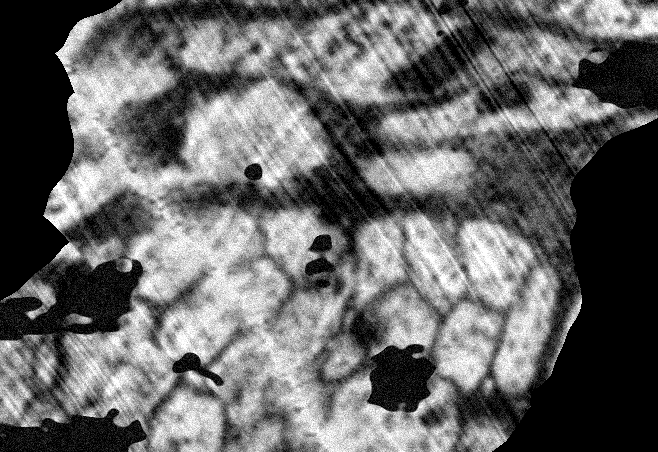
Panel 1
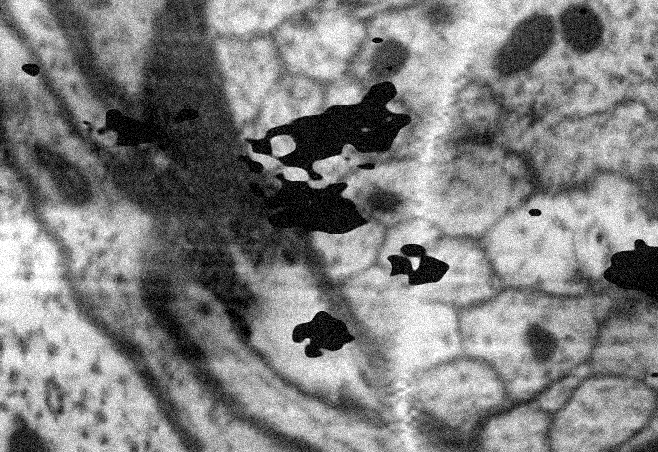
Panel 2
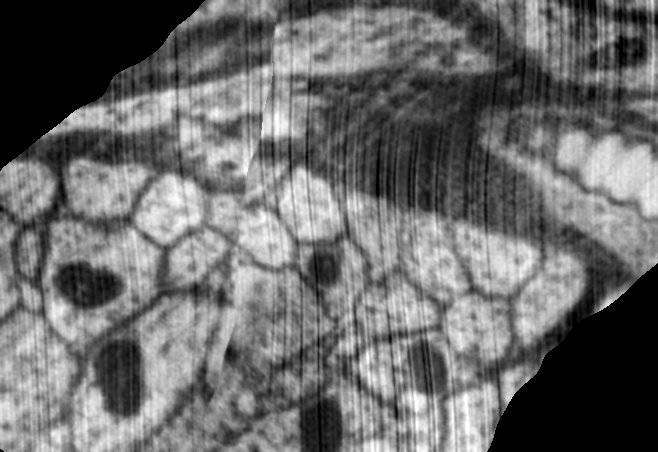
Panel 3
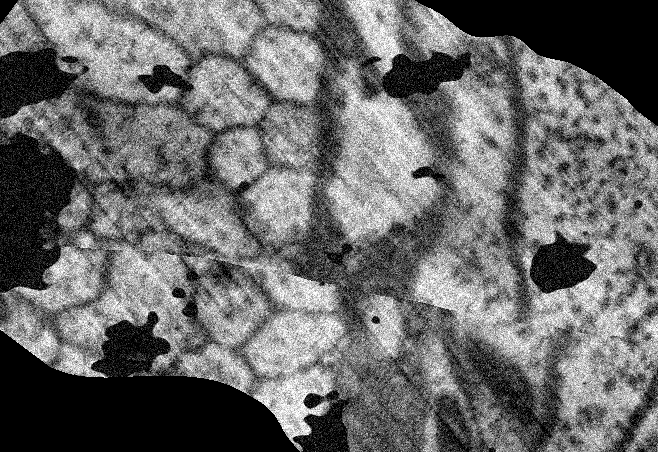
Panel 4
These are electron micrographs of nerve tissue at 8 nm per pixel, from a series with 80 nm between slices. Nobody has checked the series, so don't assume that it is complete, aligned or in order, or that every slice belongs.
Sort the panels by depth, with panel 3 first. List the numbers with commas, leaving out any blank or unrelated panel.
3, 2, 4, 1

